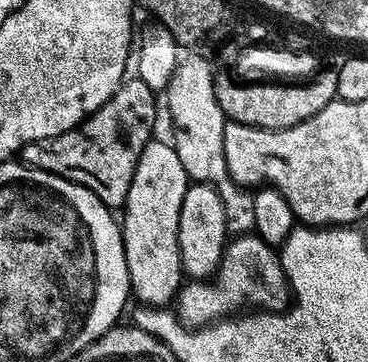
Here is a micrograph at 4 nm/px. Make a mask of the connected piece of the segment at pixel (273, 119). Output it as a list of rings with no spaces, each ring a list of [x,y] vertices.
[[[320,70],[310,81],[239,81],[234,83],[222,73],[215,76],[215,96],[224,116],[232,123],[244,123],[250,127],[263,127],[267,131],[289,129],[309,121],[325,105],[337,98],[337,70]]]

